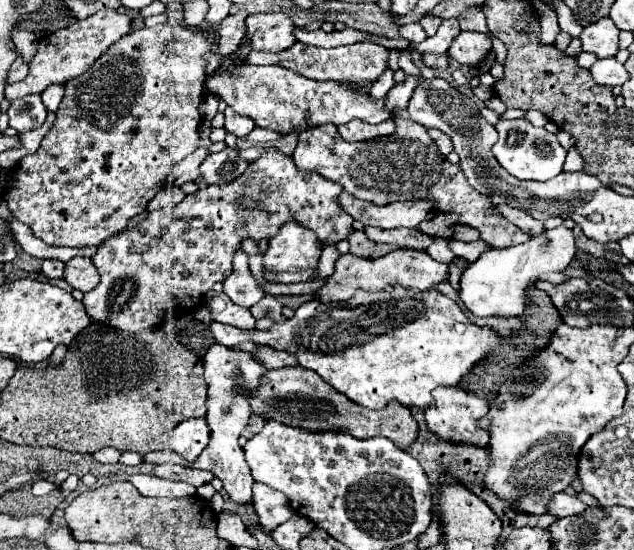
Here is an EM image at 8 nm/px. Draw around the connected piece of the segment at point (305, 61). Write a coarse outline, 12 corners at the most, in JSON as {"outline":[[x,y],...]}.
{"outline":[[295,43],[251,51],[247,65],[281,65],[309,79],[365,83],[385,71],[389,49]]}

